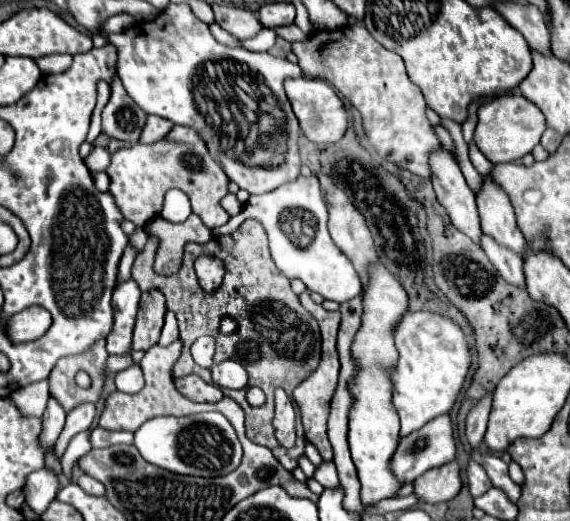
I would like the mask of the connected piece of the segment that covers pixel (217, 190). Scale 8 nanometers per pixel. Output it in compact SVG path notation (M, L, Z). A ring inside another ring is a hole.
M176 125L164 141L142 145L136 143L128 149L120 149L112 155L112 165L106 169L110 175L110 193L116 197L116 205L124 213L124 217L138 225L138 231L130 237L130 243L140 251L144 247L144 231L142 227L152 221L162 211L164 195L168 189L178 187L184 191L194 205L192 213L198 215L210 229L221 227L230 219L222 207L220 199L228 191L228 177L222 173L222 167L210 157L204 141L192 127Z

